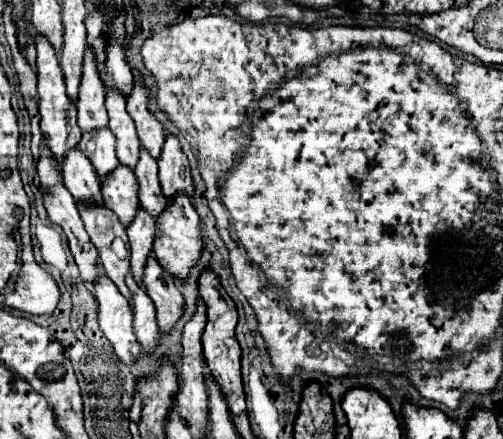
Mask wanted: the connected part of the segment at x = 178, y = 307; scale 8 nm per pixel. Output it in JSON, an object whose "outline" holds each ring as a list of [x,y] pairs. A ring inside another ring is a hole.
{"outline":[[[153,256],[147,262],[143,282],[145,282],[149,298],[153,300],[155,308],[157,308],[159,330],[163,334],[169,334],[173,330],[173,326],[177,324],[177,320],[183,316],[185,300],[179,294],[179,290],[175,288],[173,278],[165,270],[161,270],[161,266],[155,262]]]}

